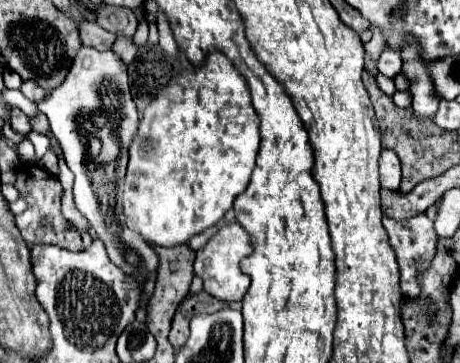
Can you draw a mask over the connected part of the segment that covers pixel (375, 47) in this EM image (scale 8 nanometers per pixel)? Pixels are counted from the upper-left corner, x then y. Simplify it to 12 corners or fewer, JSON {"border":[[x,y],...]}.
{"border":[[372,33],[372,41],[364,43],[366,53],[374,61],[384,51],[380,33]]}

